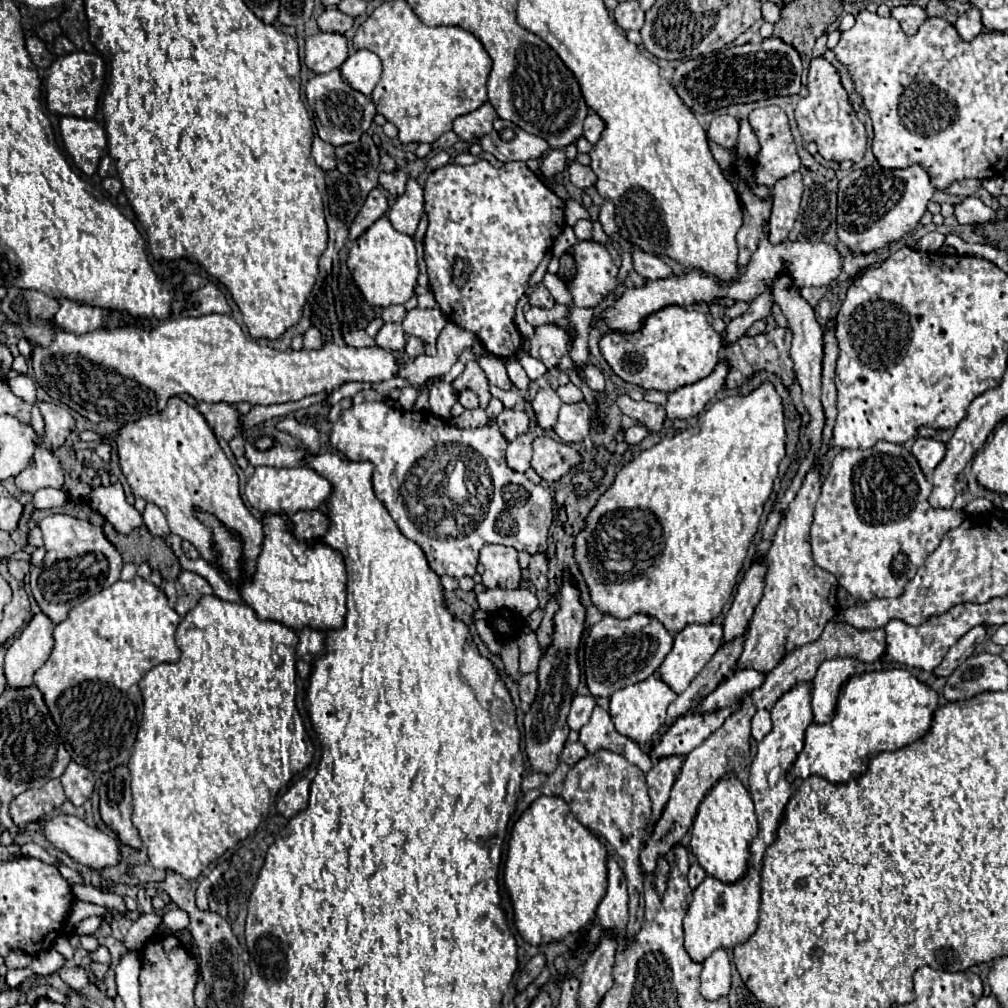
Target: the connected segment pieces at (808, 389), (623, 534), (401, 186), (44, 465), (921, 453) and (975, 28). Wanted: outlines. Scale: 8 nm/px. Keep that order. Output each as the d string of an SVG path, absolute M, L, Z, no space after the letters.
M785 266L785 272L781 272L775 280L773 280L773 290L771 290L773 298L775 298L775 304L779 304L783 316L787 318L789 322L789 328L793 332L793 340L791 340L791 360L793 360L793 368L795 368L795 376L797 376L797 382L801 386L801 394L803 394L803 404L809 412L809 424L807 424L807 438L811 442L811 450L809 454L803 458L803 462L799 464L799 470L791 482L791 486L787 488L787 492L777 500L777 504L773 506L773 512L769 514L767 518L767 524L763 528L763 538L757 546L757 556L763 556L767 552L767 548L771 546L771 540L777 532L777 526L781 522L781 512L789 506L789 502L797 496L799 488L801 488L801 482L805 478L805 474L813 468L817 456L819 456L819 448L821 448L821 438L823 438L823 428L825 428L825 412L823 412L823 406L821 406L821 360L823 360L823 330L815 318L815 312L813 308L809 306L809 302L801 296L799 288L793 288L793 280L791 276L787 274L787 266Z
M765 382L757 390L753 390L749 396L729 396L729 398L715 402L709 410L705 410L697 416L697 424L693 424L691 428L687 428L683 432L677 432L671 438L663 438L649 450L641 452L635 460L625 464L617 472L615 482L601 494L601 498L597 500L597 504L589 512L589 516L585 518L585 528L575 536L575 542L573 542L573 548L575 548L573 556L583 574L585 584L589 588L591 602L603 614L611 614L615 618L631 618L633 614L645 614L645 616L657 618L669 634L677 634L685 624L713 622L721 614L727 598L731 596L731 590L737 584L737 574L743 566L743 558L747 556L749 542L751 542L753 534L757 532L757 524L763 514L763 504L767 502L769 494L773 492L773 480L777 478L777 466L783 456L785 456L783 404L781 404L781 398L775 392L773 384Z
M395 170L395 172L381 172L379 174L379 184L391 192L393 196L401 196L405 192L405 172Z
M37 448L29 466L15 476L15 486L21 492L35 494L41 488L61 488L63 486L63 468L49 448Z
M917 438L913 444L913 456L919 460L925 476L931 478L933 468L945 456L945 444L939 440L933 440L933 438Z
M969 8L963 16L957 18L955 28L957 28L957 32L959 32L959 36L961 36L963 42L971 42L977 34L983 32L979 10L977 8Z

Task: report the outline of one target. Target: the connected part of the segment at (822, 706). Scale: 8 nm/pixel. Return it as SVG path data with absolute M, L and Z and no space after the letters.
M835 658L825 660L813 682L811 682L811 706L813 706L813 722L825 724L833 718L837 696L841 686L855 674L863 674L865 664L855 658Z

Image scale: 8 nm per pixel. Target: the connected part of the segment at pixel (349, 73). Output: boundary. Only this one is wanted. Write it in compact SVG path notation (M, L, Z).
M357 50L341 64L339 70L343 80L347 80L351 88L369 96L369 92L373 92L377 80L381 78L381 60L369 50Z

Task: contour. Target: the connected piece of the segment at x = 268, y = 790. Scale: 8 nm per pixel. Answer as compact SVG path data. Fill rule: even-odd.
M203 596L197 602L197 606L191 608L181 620L175 632L175 640L181 650L181 658L173 664L159 664L151 668L139 682L145 710L143 710L143 720L141 720L135 744L131 748L128 769L131 772L131 790L133 790L133 824L141 834L141 842L149 854L151 864L155 868L173 870L185 876L187 880L195 880L201 874L201 868L207 868L225 850L235 848L240 841L255 833L260 822L268 815L271 804L277 800L279 790L285 788L291 782L291 778L311 762L313 744L305 732L303 718L295 706L297 634L291 628L287 628L281 622L259 620L255 612L243 602L225 602L217 596Z

